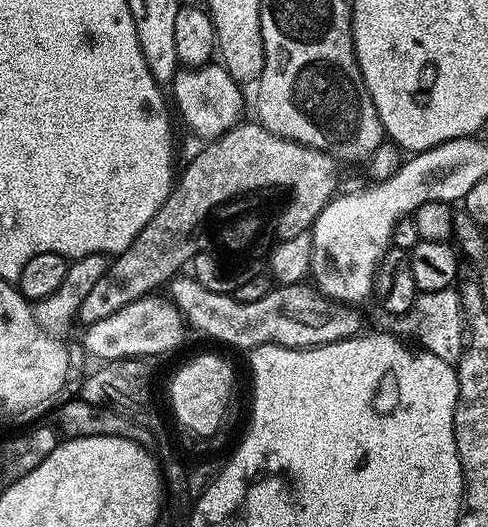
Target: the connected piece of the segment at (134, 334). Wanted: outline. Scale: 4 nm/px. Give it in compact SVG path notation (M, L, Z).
M152 293L117 309L117 313L109 313L105 321L97 321L86 328L83 335L83 347L91 355L96 355L99 361L114 361L128 357L147 357L143 355L163 355L166 351L175 351L183 343L183 327L185 320L182 312L162 294Z

